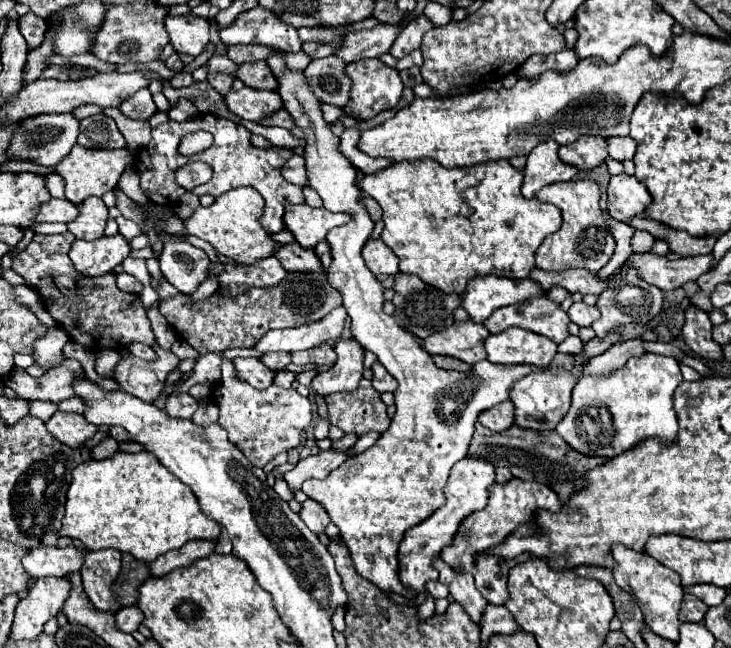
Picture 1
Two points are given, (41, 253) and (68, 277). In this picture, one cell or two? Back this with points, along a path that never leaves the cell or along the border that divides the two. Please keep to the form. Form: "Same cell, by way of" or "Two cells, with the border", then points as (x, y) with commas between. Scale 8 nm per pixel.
Same cell, by way of (69, 276)

